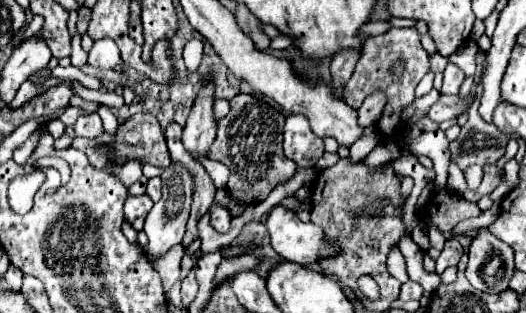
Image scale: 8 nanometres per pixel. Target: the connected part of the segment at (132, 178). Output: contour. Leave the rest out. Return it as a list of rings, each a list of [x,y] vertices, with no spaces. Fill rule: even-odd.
[[[136,159],[130,160],[118,170],[108,172],[116,175],[127,188],[143,175],[141,163],[140,161],[136,161]]]

